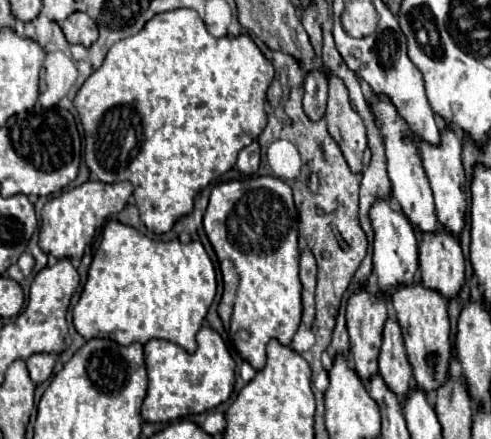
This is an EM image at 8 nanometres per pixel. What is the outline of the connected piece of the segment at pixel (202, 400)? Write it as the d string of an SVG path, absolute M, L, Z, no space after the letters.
M209 325L201 327L199 347L193 355L165 339L147 341L145 363L149 389L141 407L141 417L149 423L171 423L189 415L215 409L219 403L229 399L235 387L235 361L231 359L223 337Z

